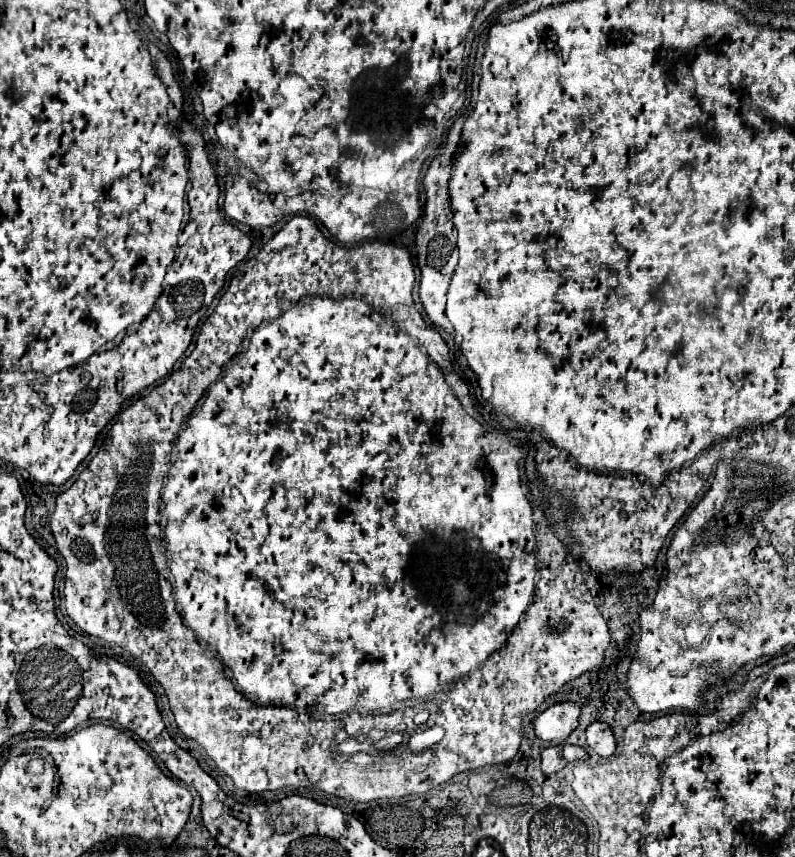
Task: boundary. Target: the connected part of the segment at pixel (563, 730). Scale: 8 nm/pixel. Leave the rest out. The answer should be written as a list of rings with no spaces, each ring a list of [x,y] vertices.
[[[573,702],[549,706],[545,712],[533,718],[531,726],[541,742],[565,742],[571,730],[577,726],[579,706]]]

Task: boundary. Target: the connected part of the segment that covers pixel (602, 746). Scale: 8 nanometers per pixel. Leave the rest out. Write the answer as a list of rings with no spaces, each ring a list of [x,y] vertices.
[[[593,722],[587,728],[587,746],[595,750],[601,758],[609,758],[615,754],[615,736],[611,728],[603,722]]]

